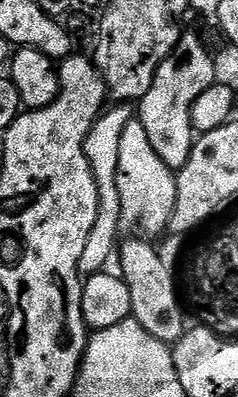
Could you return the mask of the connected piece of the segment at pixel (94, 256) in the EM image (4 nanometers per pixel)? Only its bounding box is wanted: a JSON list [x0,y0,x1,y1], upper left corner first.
[78,102,134,278]

